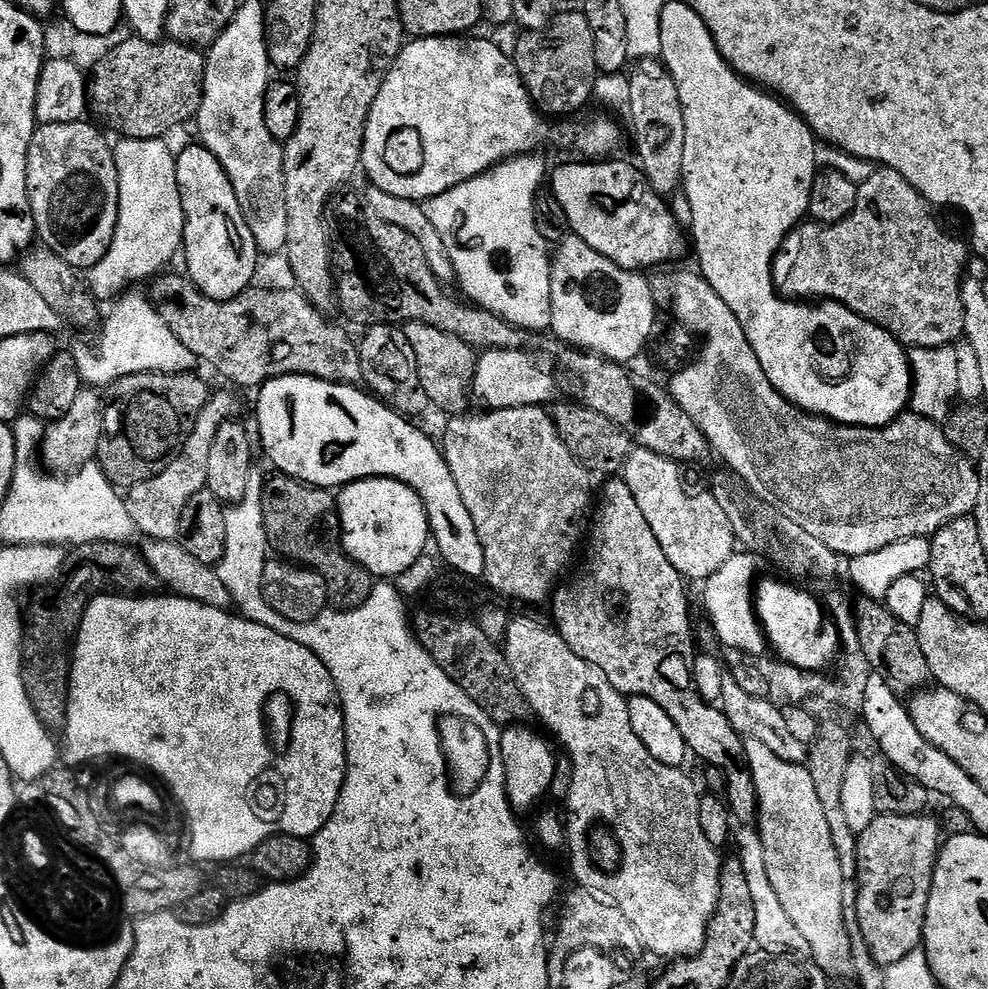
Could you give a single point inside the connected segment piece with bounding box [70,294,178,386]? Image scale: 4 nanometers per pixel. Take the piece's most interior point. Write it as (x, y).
(135, 339)

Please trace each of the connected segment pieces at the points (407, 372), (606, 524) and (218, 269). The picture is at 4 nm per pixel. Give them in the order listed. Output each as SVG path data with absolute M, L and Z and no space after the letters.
M373 324L365 332L368 333L360 344L360 376L365 380L367 391L405 418L416 418L412 416L429 411L428 395L422 390L416 359L403 331L390 324Z
M608 478L603 484L604 489L601 492L599 489L591 517L592 545L588 548L588 557L577 570L576 577L569 584L561 583L550 597L552 616L556 619L555 631L560 633L570 651L600 671L621 696L641 696L650 698L650 702L658 702L658 706L674 718L674 726L678 726L682 738L686 738L689 753L720 771L724 779L723 795L733 821L740 826L755 825L758 820L756 791L751 775L742 763L745 741L715 703L700 697L692 682L692 628L688 618L688 594L684 590L686 581L674 566L670 566L666 554L662 554L658 540L646 518L642 518L642 512L623 479Z
M195 146L196 148L184 148L181 152L178 152L176 156L176 184L180 188L180 205L184 211L184 239L182 241L182 260L184 256L184 264L186 269L186 275L191 280L192 285L199 290L206 298L211 300L234 300L241 292L245 291L249 287L249 272L250 268L247 264L244 265L244 256L240 253L240 240L236 237L236 228L232 225L232 220L228 217L228 204L233 203L234 197L232 194L232 187L228 181L228 176L221 170L221 166L218 161L210 154L210 150L206 150L203 146Z

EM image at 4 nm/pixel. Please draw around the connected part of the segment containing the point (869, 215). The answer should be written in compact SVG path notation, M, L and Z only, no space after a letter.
M889 168L873 171L872 175L859 185L857 201L854 202L854 208L850 210L848 217L842 218L837 224L827 226L821 226L815 222L804 222L789 232L784 243L780 245L780 249L776 251L772 262L772 285L776 288L777 293L786 300L808 302L813 298L819 298L824 302L835 301L835 303L846 306L853 317L868 320L882 330L886 330L905 349L948 348L956 339L959 341L964 334L964 311L960 302L960 285L962 277L965 275L965 273L963 274L964 263L967 262L968 256L970 257L970 248L965 241L963 244L962 241L947 236L943 226L936 221L935 214L937 215L933 205L924 200L922 194L918 194L918 190L914 190L914 186L910 186L910 182L906 182L906 178L902 178L902 174Z

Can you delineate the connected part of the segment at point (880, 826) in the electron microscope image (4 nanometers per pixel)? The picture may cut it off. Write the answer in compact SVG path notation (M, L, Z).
M921 814L914 816L889 816L877 815L866 826L864 832L859 833L856 838L856 879L854 887L856 887L856 924L860 927L858 932L859 939L866 942L866 946L870 950L870 954L874 958L874 962L881 966L887 966L894 962L902 962L902 958L906 958L911 952L917 951L922 944L922 925L924 922L924 906L925 901L922 897L927 893L932 882L932 870L936 866L936 857L942 843L942 829L938 823L937 817L929 814Z

